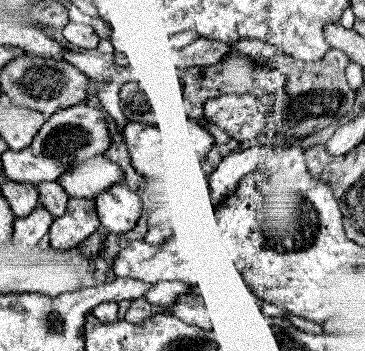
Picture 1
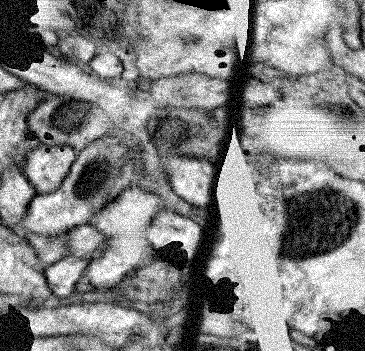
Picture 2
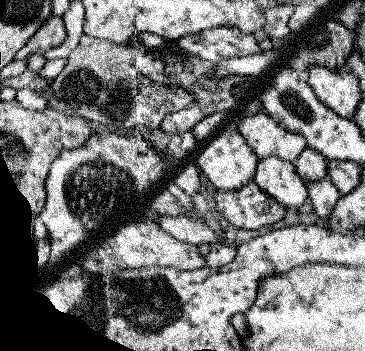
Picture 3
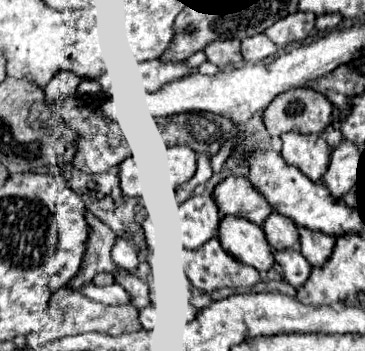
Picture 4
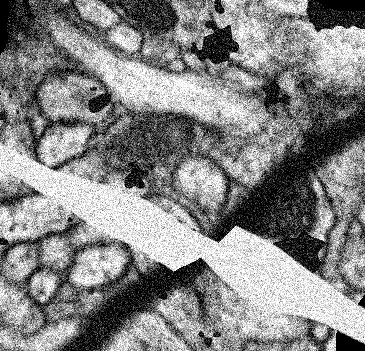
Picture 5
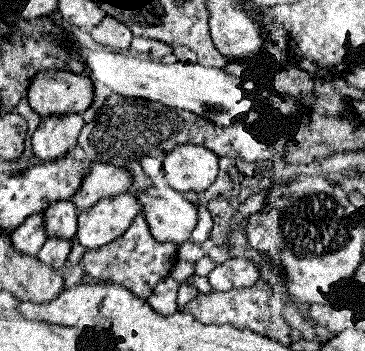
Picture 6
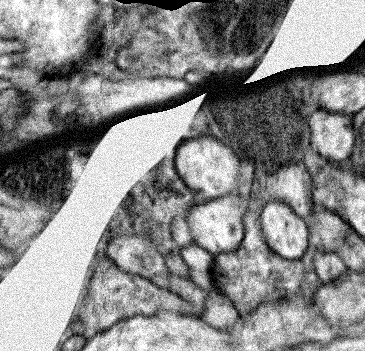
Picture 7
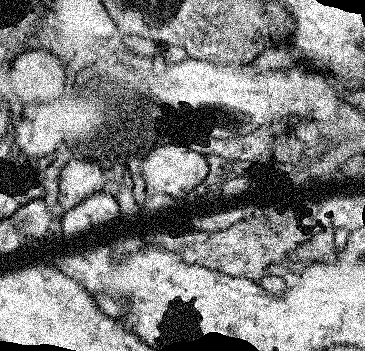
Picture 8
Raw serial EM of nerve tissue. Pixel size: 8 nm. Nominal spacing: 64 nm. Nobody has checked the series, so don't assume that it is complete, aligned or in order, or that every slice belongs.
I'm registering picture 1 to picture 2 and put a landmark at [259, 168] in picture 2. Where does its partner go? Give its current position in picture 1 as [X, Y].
[250, 159]

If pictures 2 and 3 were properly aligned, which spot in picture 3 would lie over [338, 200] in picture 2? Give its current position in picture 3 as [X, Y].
[89, 176]

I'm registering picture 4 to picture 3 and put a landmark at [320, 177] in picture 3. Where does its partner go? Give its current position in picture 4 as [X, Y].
[285, 242]

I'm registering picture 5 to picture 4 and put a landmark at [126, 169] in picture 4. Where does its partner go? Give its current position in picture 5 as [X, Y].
[219, 180]

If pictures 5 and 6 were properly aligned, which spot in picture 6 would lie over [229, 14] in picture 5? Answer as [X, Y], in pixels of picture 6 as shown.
[218, 9]

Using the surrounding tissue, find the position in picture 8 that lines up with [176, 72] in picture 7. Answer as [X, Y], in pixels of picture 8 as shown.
[194, 51]

